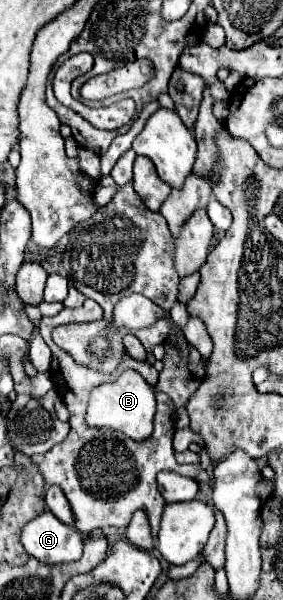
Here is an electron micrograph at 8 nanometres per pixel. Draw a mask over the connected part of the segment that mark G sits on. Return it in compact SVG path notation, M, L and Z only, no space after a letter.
M51 511L41 513L21 529L21 545L31 557L49 565L79 561L83 553L81 533L63 525Z

